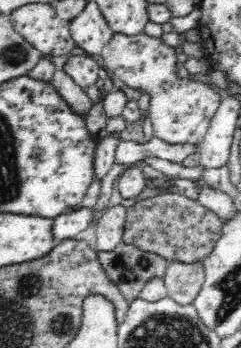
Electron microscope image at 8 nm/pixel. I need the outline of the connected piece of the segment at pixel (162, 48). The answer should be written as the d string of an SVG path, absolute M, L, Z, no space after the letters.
M144 31L132 37L115 34L112 41L104 47L101 56L104 67L122 80L127 90L142 89L150 93L149 117L158 139L176 145L187 142L200 143L206 137L223 94L216 87L189 78L178 78L176 51L164 45L161 38L147 36Z

